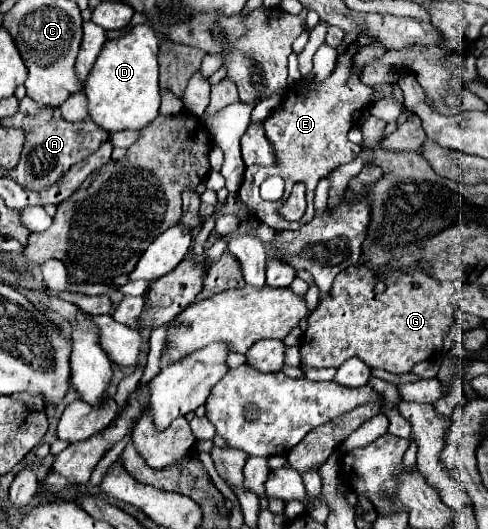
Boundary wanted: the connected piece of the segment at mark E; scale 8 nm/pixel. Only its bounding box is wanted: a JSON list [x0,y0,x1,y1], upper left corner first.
[239,34,387,230]

